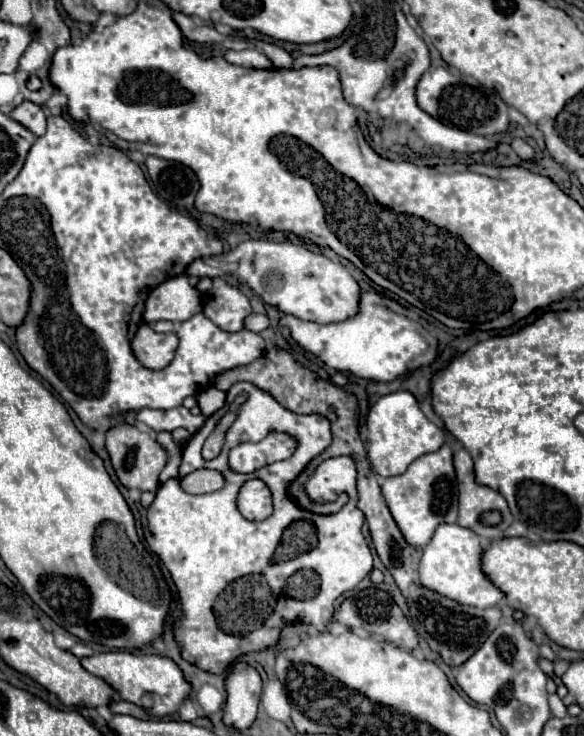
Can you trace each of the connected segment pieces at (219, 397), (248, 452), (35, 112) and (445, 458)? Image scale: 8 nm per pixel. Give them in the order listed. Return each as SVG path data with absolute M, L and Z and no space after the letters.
M208 387L206 391L202 391L202 395L198 395L198 405L206 417L216 413L224 403L226 403L226 393L216 387Z
M270 433L260 443L242 443L230 455L230 467L236 473L252 473L264 465L288 459L298 441L286 433Z
M22 103L20 107L16 107L10 115L14 121L18 121L22 127L26 127L28 131L32 131L36 137L46 133L46 115L40 107L34 107L34 103Z
M442 445L438 451L414 459L402 475L384 479L382 495L404 539L414 547L424 547L440 523L456 523L458 519L458 483L452 465L452 449Z

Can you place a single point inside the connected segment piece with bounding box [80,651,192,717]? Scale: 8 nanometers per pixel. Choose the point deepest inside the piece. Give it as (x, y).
(130, 675)

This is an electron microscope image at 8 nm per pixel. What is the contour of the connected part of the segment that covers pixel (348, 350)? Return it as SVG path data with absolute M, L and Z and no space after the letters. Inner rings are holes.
M362 293L358 303L358 313L340 323L314 323L302 321L292 315L282 315L280 325L290 327L292 337L310 353L320 357L328 367L350 371L356 377L370 379L376 383L390 383L400 375L418 367L432 365L438 355L436 339L418 323L404 315L396 315L384 307L378 293Z

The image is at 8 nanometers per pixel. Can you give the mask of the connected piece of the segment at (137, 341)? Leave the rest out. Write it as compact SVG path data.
M142 323L132 339L132 351L148 369L162 369L174 359L178 337L174 333L156 333L148 323Z

